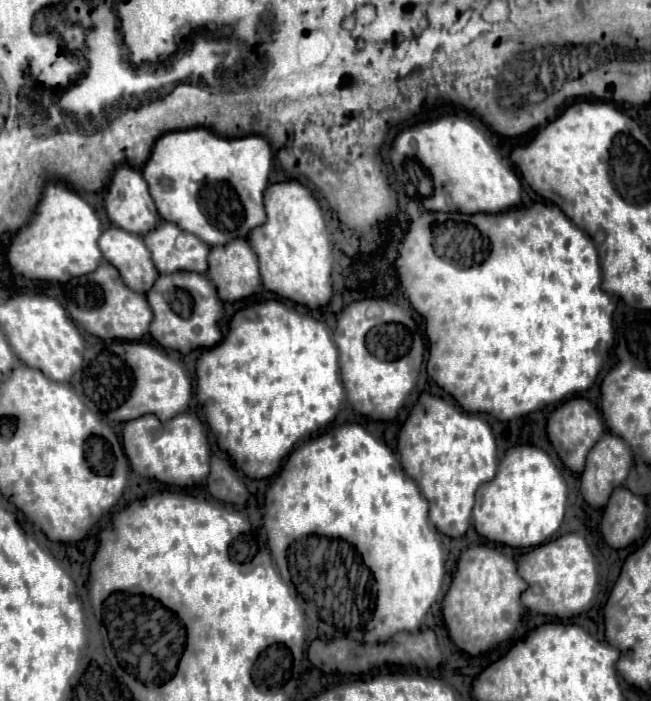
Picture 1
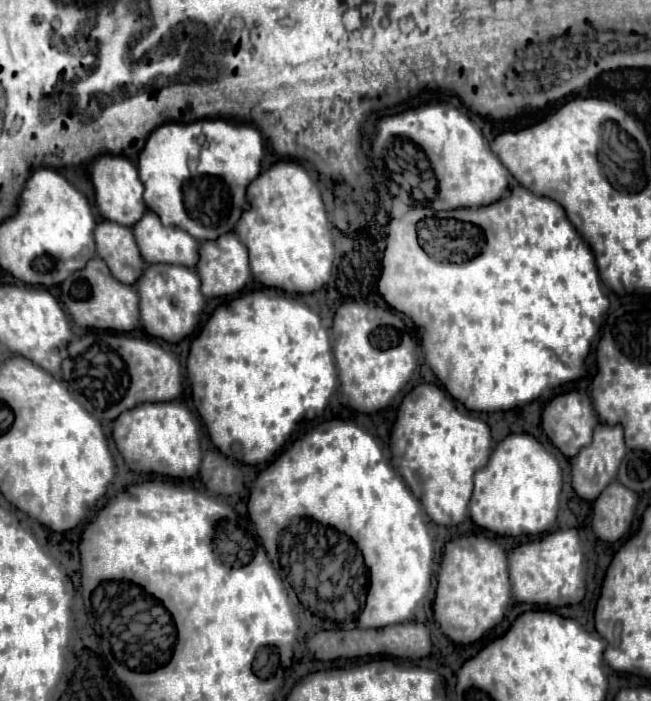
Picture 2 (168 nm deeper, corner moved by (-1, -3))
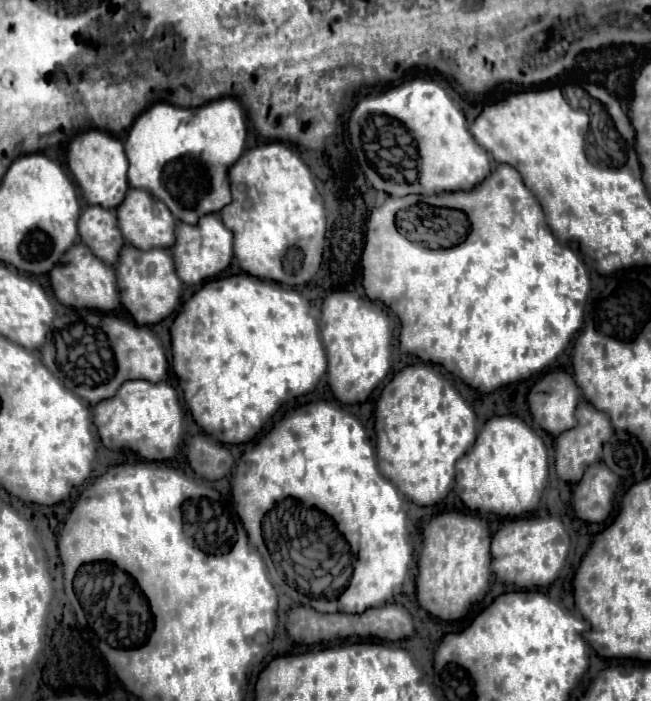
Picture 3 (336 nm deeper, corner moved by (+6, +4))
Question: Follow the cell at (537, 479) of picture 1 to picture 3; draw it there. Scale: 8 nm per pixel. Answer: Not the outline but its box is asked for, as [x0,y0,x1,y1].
[454,416,548,518]

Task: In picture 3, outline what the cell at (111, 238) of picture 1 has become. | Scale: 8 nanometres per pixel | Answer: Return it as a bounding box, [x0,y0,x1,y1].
[78,206,124,264]

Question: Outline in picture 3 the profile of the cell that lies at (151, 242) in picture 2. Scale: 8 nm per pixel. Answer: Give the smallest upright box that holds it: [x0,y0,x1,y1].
[116,188,176,250]

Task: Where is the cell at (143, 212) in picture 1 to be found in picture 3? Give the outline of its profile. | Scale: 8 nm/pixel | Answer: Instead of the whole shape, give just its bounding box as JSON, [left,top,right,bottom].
[68,130,128,208]

